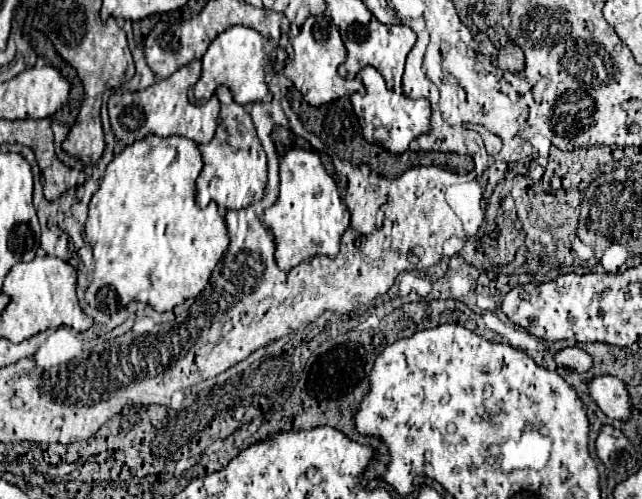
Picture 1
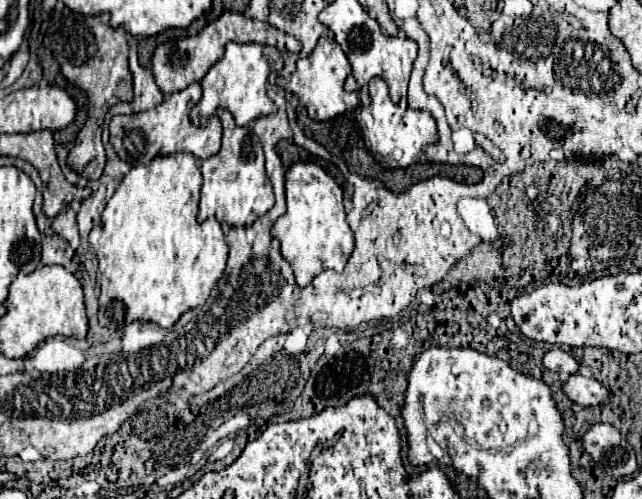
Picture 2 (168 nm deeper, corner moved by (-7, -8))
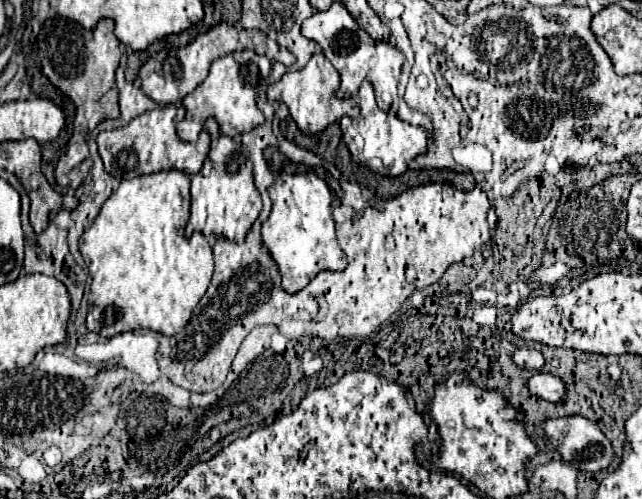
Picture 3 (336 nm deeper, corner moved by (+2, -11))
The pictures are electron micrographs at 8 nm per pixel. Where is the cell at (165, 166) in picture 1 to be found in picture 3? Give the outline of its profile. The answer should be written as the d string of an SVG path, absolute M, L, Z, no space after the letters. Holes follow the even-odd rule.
M179 170L123 180L117 192L109 196L93 226L79 238L79 250L93 278L87 314L89 332L111 338L127 330L149 328L163 336L175 336L189 322L213 276L213 252L209 242L199 232L189 240L185 238L189 202L189 176Z

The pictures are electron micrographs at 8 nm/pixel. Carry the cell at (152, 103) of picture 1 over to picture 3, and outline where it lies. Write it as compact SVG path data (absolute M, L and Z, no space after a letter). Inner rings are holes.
M167 104L167 106L157 106L151 112L145 112L131 120L125 128L117 128L111 132L101 132L97 136L97 146L99 154L103 158L105 172L125 180L125 178L137 178L161 170L181 170L185 174L197 174L209 154L209 134L203 130L199 134L199 140L195 144L187 144L179 140L175 134L175 124L179 122L179 112L181 116L185 114L181 106Z

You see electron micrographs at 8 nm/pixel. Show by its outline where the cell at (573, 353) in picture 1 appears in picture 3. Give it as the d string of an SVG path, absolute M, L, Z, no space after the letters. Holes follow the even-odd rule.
M517 348L513 352L513 362L519 368L529 368L529 370L541 370L541 366L545 364L545 358L541 352L537 350L529 350L529 348Z

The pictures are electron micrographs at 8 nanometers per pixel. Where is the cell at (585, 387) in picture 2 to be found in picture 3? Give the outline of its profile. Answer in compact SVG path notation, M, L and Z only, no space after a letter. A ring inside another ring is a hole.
M537 372L527 380L527 388L531 394L549 400L549 402L561 402L565 396L565 386L563 382L553 376L553 374L545 374L545 372Z

